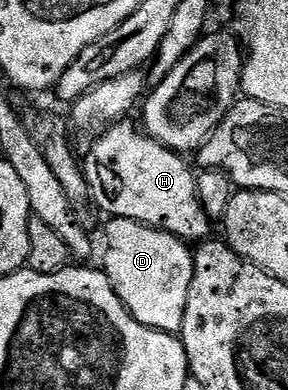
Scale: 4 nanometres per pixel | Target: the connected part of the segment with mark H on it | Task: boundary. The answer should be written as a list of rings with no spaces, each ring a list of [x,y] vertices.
[[[118,120],[107,125],[106,130],[90,146],[90,151],[84,156],[84,169],[86,183],[90,189],[93,205],[98,206],[110,218],[127,218],[142,222],[146,226],[155,226],[169,234],[175,234],[183,240],[202,240],[212,226],[212,220],[202,211],[198,200],[196,184],[194,183],[195,171],[190,171],[190,166],[185,162],[183,155],[177,150],[170,150],[160,144],[149,134],[143,132],[137,125],[133,126],[130,120]]]

